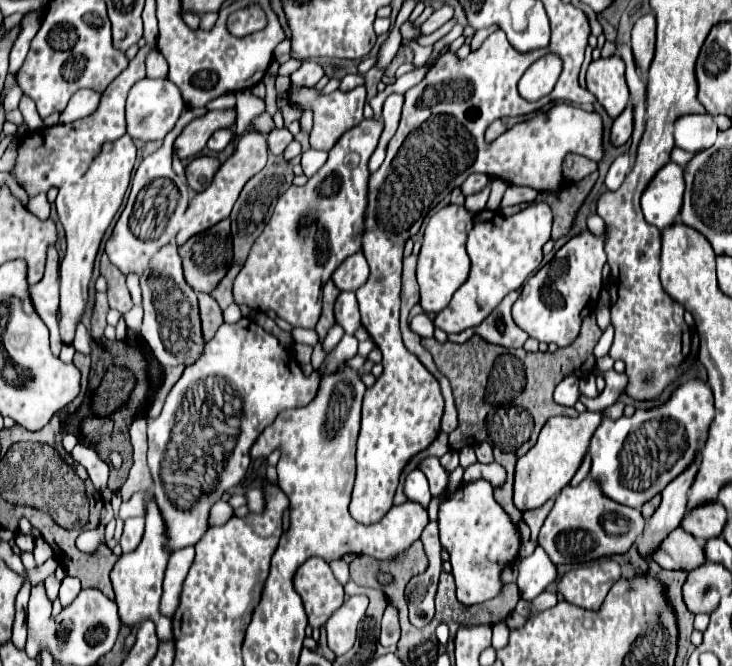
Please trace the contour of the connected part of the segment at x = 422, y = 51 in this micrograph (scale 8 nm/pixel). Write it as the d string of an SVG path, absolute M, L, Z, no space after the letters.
M402 39L402 44L415 51L415 57L413 57L413 65L415 67L421 67L429 59L429 55L431 55L431 47L421 47L415 40Z

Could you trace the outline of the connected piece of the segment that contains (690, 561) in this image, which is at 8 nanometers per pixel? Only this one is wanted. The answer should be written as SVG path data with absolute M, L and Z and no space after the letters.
M681 527L673 529L669 537L661 541L651 559L659 563L663 569L685 569L685 571L691 571L707 561L703 545L695 537L685 533Z

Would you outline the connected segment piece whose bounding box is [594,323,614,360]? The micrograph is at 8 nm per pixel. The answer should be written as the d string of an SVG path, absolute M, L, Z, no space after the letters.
M610 323L594 348L594 356L596 360L608 354L613 341L613 337L614 329L613 325Z

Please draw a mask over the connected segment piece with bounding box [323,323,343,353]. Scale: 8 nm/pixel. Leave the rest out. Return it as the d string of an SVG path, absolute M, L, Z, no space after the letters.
M335 323L335 325L331 327L331 331L329 331L329 335L327 335L327 337L325 337L325 341L323 341L325 351L329 353L329 351L331 351L339 341L341 341L341 337L343 337L343 327Z

